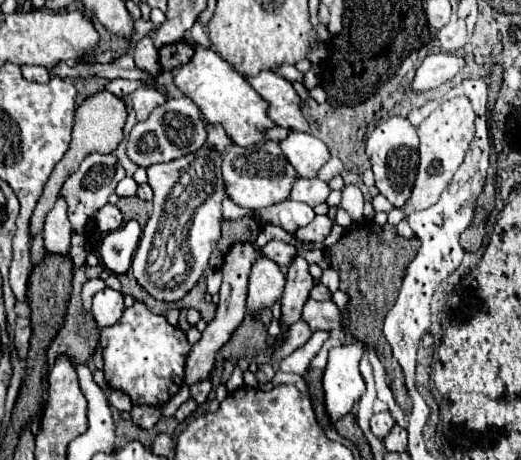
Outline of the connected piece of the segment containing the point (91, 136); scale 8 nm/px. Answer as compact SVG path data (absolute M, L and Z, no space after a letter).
M106 89L104 91L98 91L90 97L86 97L78 109L76 109L76 117L74 117L74 129L72 129L72 141L70 141L70 149L66 151L66 155L56 163L46 187L44 187L44 193L42 197L38 199L38 205L34 209L34 215L32 215L32 221L30 221L30 233L36 235L42 231L44 227L44 219L46 219L46 213L54 207L54 201L56 197L60 195L60 189L64 185L64 181L78 169L80 161L92 153L92 151L98 151L98 153L112 153L118 143L124 139L124 123L126 123L126 117L128 117L128 107L124 101L120 101L120 97L112 97L112 93L108 93Z

